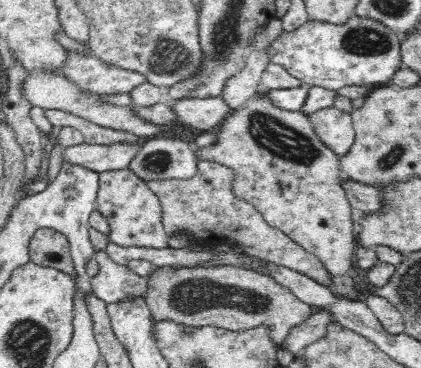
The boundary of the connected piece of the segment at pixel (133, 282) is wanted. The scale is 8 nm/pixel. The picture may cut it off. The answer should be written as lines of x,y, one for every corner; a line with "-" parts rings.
104,250
96,253
96,262
100,271
91,277
91,289
100,300
109,303
124,298
144,298
147,292
147,279
134,274
128,267
115,263

